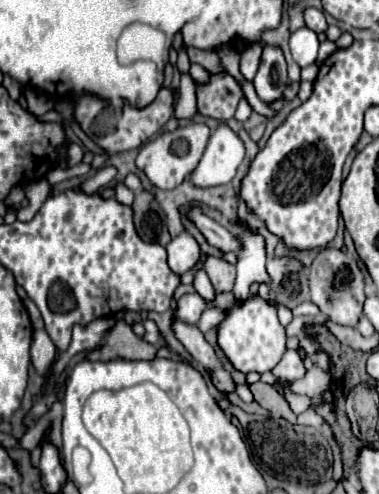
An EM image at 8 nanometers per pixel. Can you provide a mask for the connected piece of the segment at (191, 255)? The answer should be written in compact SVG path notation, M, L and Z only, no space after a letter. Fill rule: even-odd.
M180 233L178 237L174 237L166 245L166 251L168 251L168 265L176 275L184 275L202 259L200 245L190 233Z

